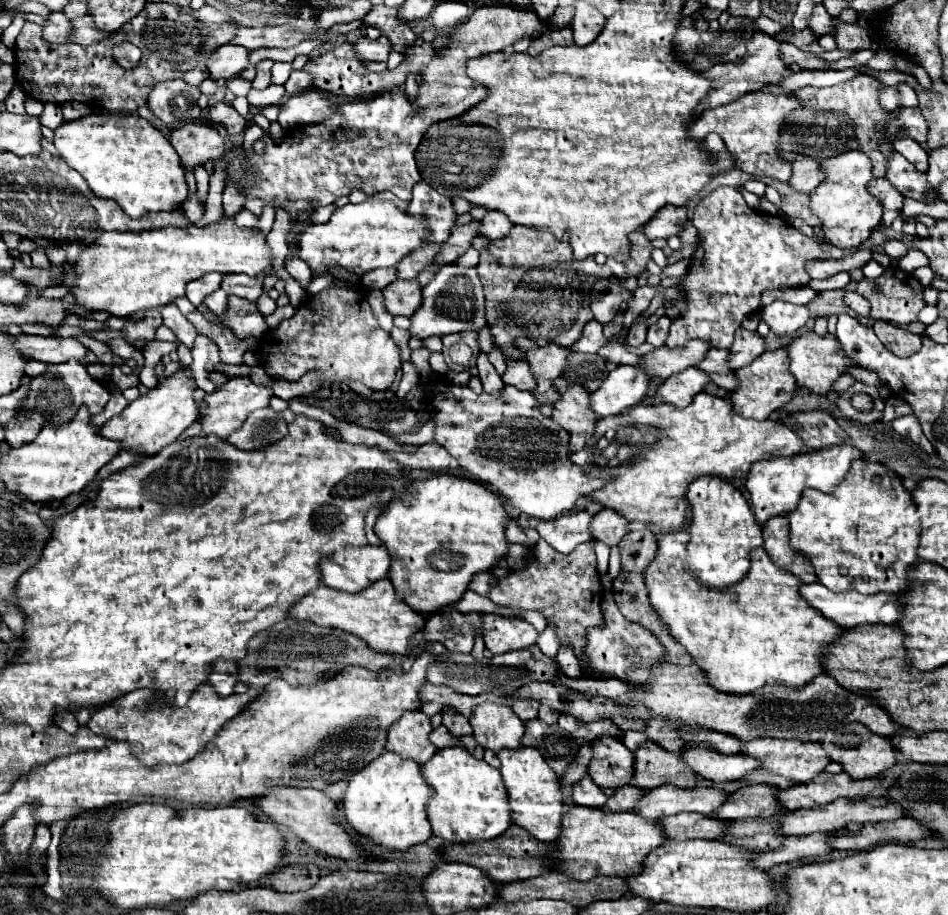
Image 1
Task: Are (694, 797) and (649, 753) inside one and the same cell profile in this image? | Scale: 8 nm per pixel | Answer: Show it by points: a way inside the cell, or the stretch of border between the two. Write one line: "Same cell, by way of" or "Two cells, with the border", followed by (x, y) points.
Two cells, with the border (646, 791), (653, 790), (653, 788), (658, 788), (659, 786), (664, 785), (673, 785), (678, 786), (679, 788), (688, 789), (698, 787), (701, 785)

